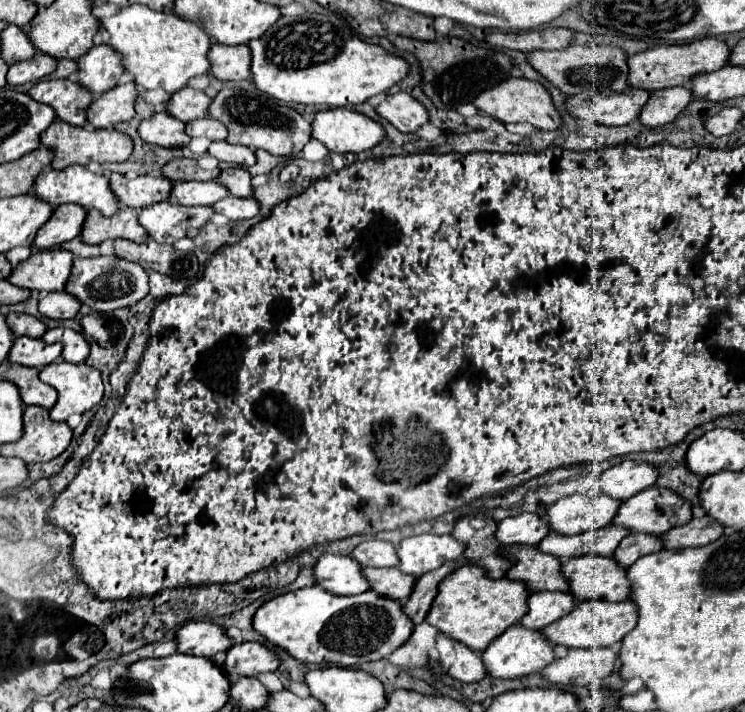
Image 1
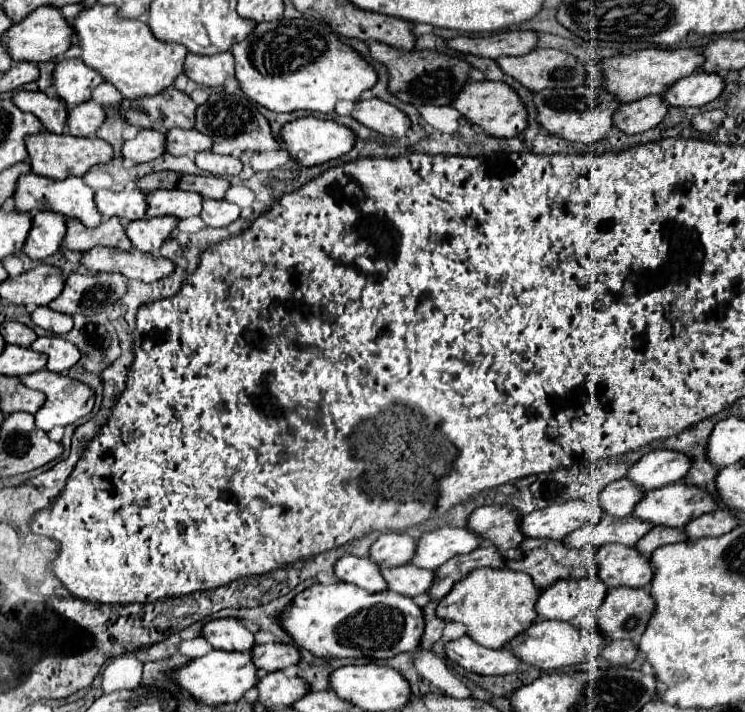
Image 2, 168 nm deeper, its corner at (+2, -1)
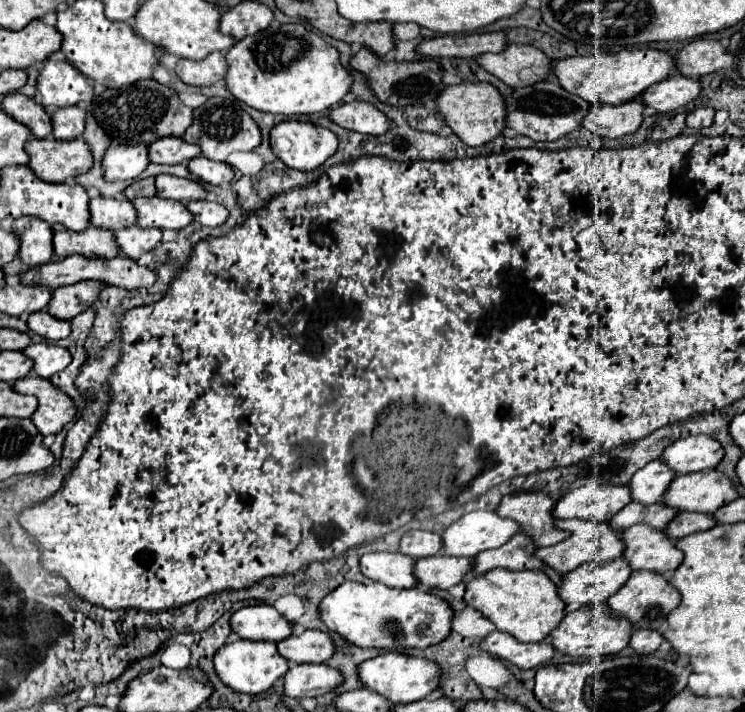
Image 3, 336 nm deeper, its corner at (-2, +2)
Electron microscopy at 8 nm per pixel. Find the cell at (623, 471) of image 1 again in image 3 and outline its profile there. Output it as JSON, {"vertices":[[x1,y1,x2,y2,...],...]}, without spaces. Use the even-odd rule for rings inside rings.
{"vertices":[[699,434,699,436,687,436,673,442,673,446,665,450,661,460,675,472,685,474,685,472,711,470,723,460,723,456,725,450,717,442,717,438]]}

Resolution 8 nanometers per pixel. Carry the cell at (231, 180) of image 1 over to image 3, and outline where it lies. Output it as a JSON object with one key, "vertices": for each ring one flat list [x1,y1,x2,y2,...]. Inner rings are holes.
{"vertices":[[157,176,155,180,157,186,157,196,165,200,177,200,177,202,189,202,189,200,203,200,207,192,203,190,201,184,177,176]]}

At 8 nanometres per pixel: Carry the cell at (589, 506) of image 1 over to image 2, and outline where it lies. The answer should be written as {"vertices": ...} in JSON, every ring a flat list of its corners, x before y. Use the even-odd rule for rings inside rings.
{"vertices":[[619,479,609,483,599,495,597,501,605,515,609,517,627,517,633,511,633,505,637,503,637,497,643,497,639,489,633,489,627,479]]}

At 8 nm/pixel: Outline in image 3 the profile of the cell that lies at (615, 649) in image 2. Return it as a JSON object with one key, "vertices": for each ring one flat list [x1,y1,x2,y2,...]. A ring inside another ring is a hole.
{"vertices":[[637,630,631,636,631,644,629,646,639,654,653,654,663,642,665,642,665,638,657,630]]}

